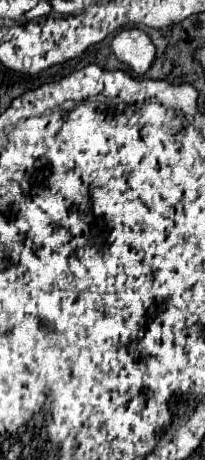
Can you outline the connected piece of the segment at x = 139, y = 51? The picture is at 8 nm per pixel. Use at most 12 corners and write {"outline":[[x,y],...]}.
{"outline":[[122,29],[112,53],[136,75],[144,75],[156,49],[142,29]]}

